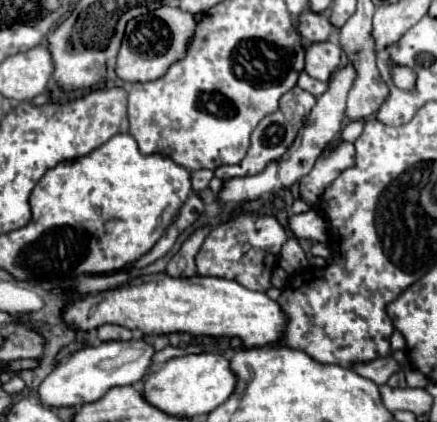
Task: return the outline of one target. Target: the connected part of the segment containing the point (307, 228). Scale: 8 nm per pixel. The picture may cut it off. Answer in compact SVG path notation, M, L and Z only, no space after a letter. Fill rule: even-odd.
M309 209L303 215L291 215L287 221L287 227L297 239L309 239L309 241L321 241L321 243L329 241L327 221L313 209Z

